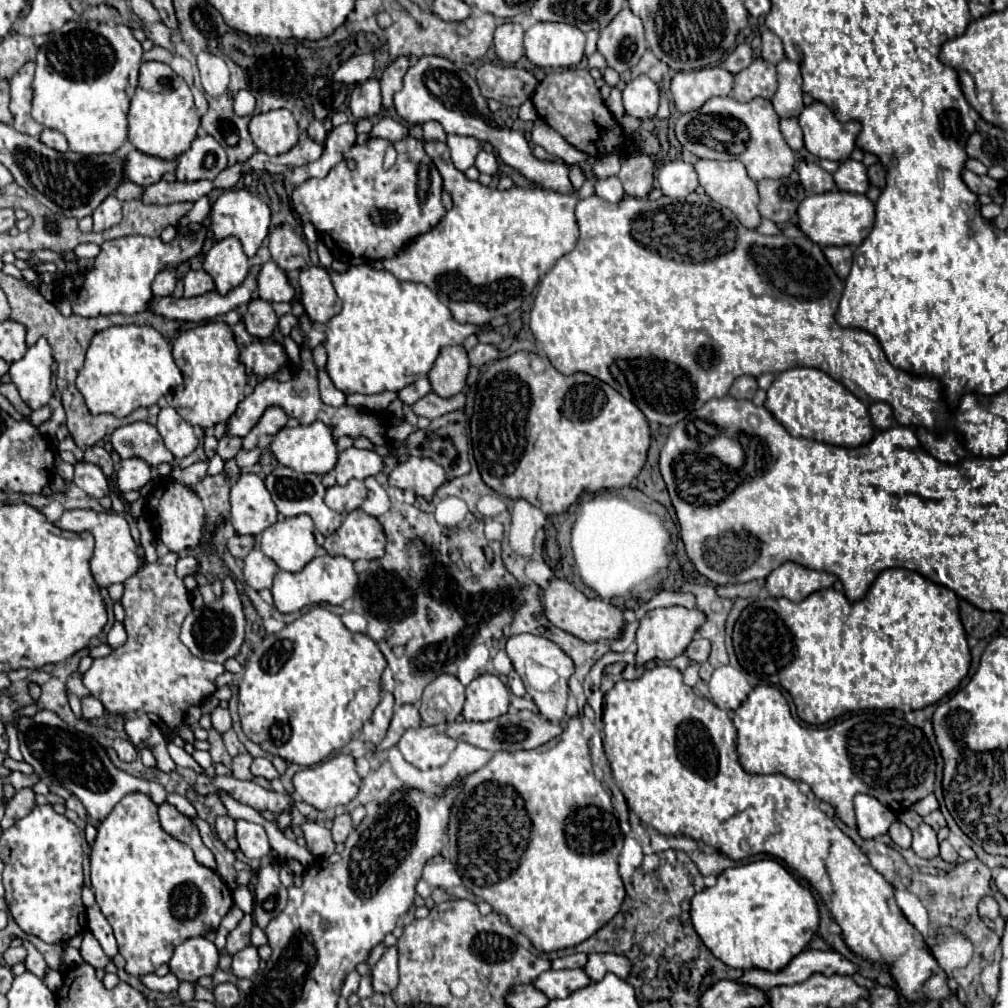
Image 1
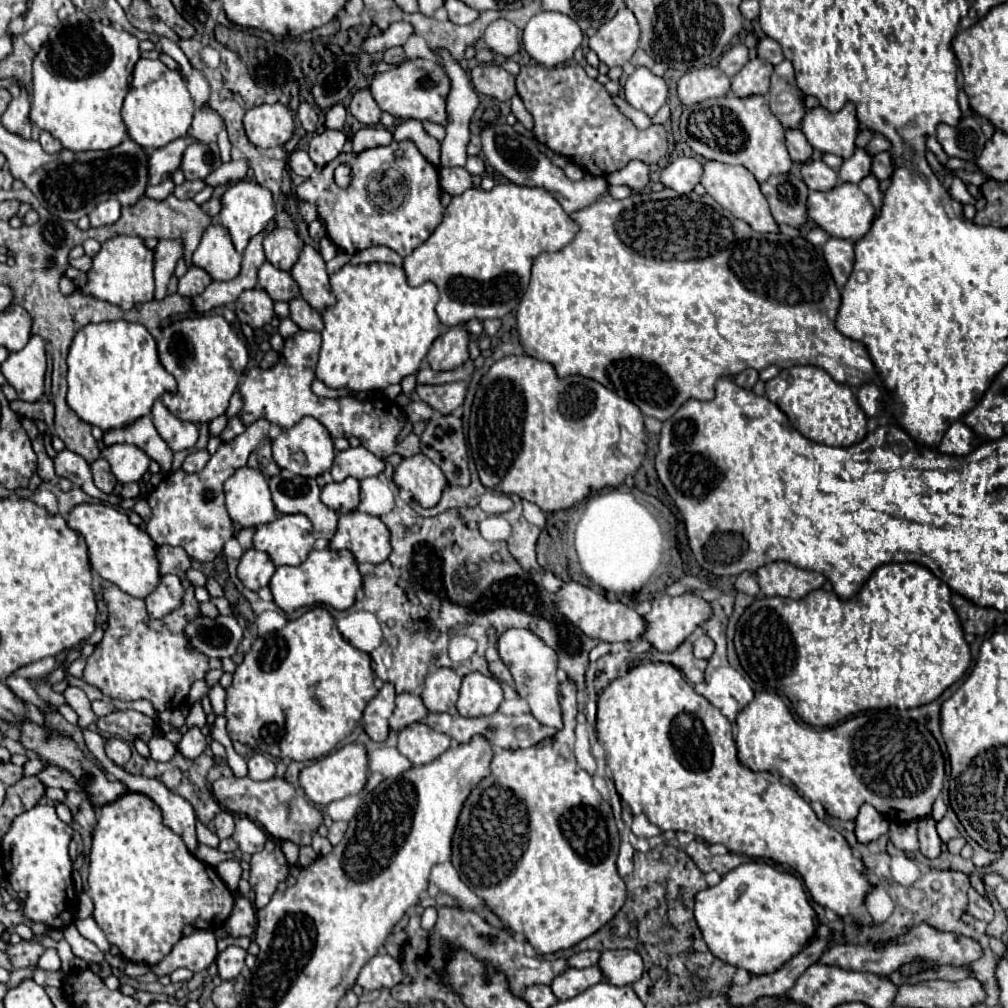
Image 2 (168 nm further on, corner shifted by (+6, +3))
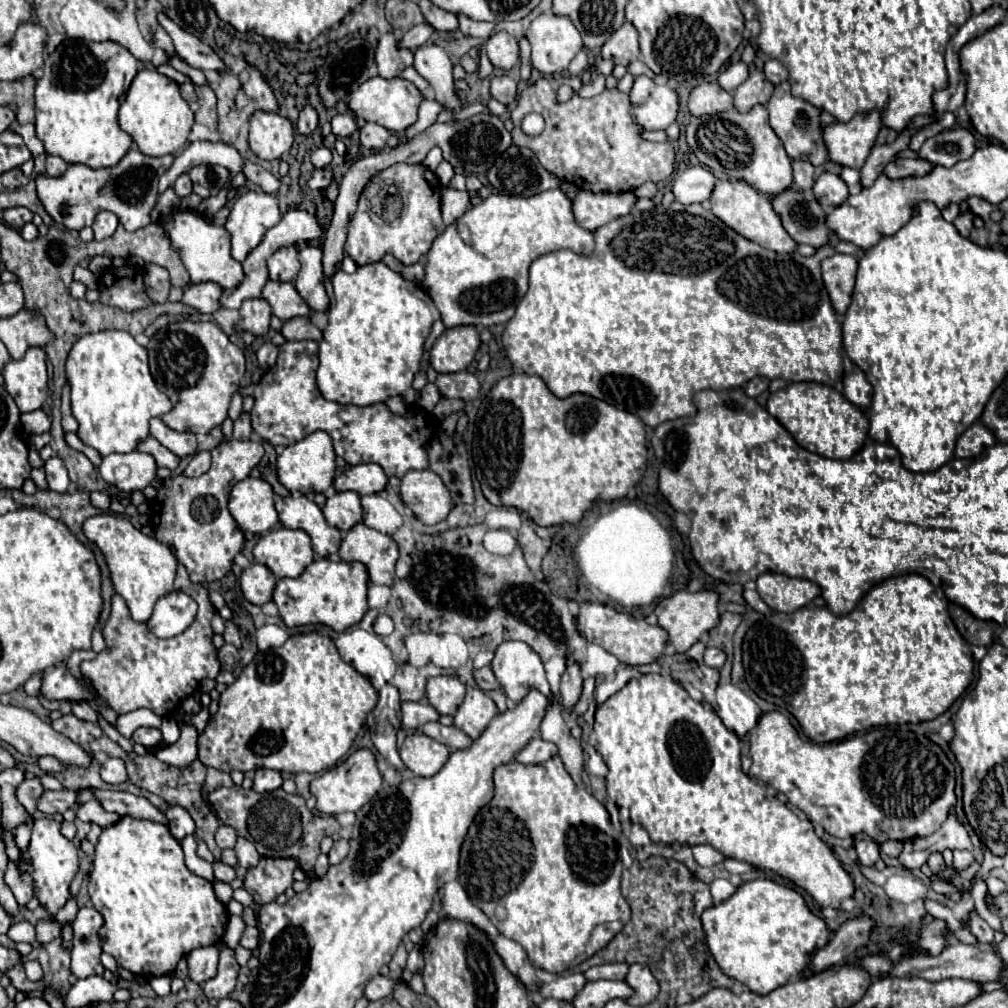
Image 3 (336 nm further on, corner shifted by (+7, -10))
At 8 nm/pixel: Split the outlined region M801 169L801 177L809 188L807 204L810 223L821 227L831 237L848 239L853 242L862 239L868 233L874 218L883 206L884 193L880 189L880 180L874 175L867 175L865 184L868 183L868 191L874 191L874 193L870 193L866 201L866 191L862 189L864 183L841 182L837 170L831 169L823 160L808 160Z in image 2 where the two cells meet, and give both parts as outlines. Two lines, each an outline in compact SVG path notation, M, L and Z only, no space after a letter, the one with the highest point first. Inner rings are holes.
M808 160L801 169L801 177L811 191L826 192L839 185L837 170L831 169L823 160Z
M867 175L865 184L868 183L868 191L874 191L868 195L866 201L866 191L862 189L864 183L839 182L839 185L830 191L820 192L809 190L808 216L812 225L821 227L827 231L831 237L858 241L862 239L874 222L874 218L879 214L884 202L884 193L880 189L880 180L874 175Z

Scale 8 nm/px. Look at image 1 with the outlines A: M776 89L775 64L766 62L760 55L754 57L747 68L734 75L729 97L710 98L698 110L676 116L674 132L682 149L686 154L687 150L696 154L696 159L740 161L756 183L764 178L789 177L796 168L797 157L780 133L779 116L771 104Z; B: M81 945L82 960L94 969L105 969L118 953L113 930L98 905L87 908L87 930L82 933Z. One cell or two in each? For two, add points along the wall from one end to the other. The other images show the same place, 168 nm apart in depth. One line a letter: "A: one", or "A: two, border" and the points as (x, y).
A: two, border (730, 97), (742, 102), (757, 96), (770, 99)
B: two, border (87, 930), (91, 932), (103, 949), (103, 952), (110, 959)

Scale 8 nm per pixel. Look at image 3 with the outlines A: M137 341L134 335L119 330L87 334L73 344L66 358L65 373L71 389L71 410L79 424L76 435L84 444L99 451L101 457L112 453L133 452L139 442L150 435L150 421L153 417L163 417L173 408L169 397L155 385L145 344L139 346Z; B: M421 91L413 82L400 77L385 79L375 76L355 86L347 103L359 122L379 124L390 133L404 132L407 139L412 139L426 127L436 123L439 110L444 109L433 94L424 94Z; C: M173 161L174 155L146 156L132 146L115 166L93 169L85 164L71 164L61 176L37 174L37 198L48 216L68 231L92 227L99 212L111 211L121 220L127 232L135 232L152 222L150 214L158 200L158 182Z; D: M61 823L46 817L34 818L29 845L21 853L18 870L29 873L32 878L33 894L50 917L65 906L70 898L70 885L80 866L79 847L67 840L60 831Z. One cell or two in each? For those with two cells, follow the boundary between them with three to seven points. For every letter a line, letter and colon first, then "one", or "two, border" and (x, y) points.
A: one
B: two, border (427, 94), (418, 106), (416, 120), (403, 131)
C: one
D: one

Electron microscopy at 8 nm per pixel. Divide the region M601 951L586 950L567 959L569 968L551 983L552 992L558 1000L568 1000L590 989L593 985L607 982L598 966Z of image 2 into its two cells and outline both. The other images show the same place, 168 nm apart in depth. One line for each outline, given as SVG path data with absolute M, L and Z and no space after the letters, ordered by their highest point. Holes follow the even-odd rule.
M586 950L571 955L567 959L569 968L575 968L578 970L587 969L587 967L598 966L598 962L601 959L601 951Z
M592 966L581 970L568 968L551 983L551 989L558 1000L568 1000L601 982L607 980L600 967Z

